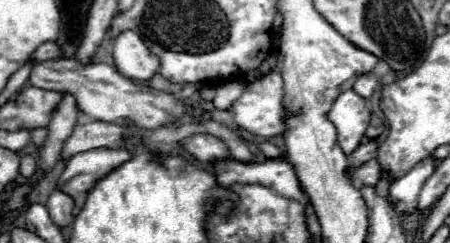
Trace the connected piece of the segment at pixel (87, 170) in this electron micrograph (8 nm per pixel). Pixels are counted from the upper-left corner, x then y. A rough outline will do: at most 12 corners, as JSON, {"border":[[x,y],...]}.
{"border":[[96,148],[72,156],[58,187],[82,210],[96,182],[132,152]]}

